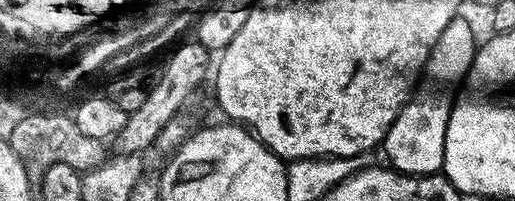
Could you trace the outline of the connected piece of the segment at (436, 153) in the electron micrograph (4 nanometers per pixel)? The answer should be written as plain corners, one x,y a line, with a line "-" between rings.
457,16
442,28
442,36
438,36
438,44
428,57
426,67
427,77
436,82
425,81
409,98
408,103
400,109
394,124
386,132
382,143
382,151
388,159
387,165
399,174
439,174
444,168
444,153
446,152
446,128
450,124
454,90
448,82
463,83
468,77
468,70
476,58
478,41
472,26
463,16

